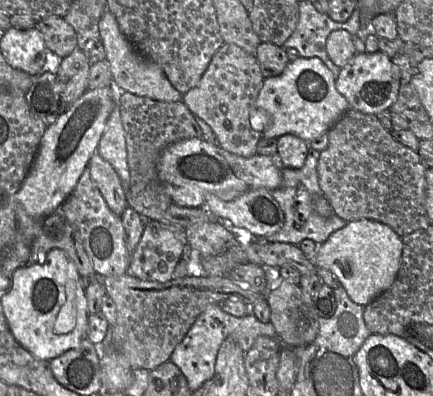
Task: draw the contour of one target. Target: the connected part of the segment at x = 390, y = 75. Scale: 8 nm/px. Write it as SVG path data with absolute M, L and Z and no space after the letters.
M380 51L376 53L356 54L341 68L335 79L337 91L345 97L349 109L362 112L367 115L378 115L389 110L397 99L402 74L392 59Z

